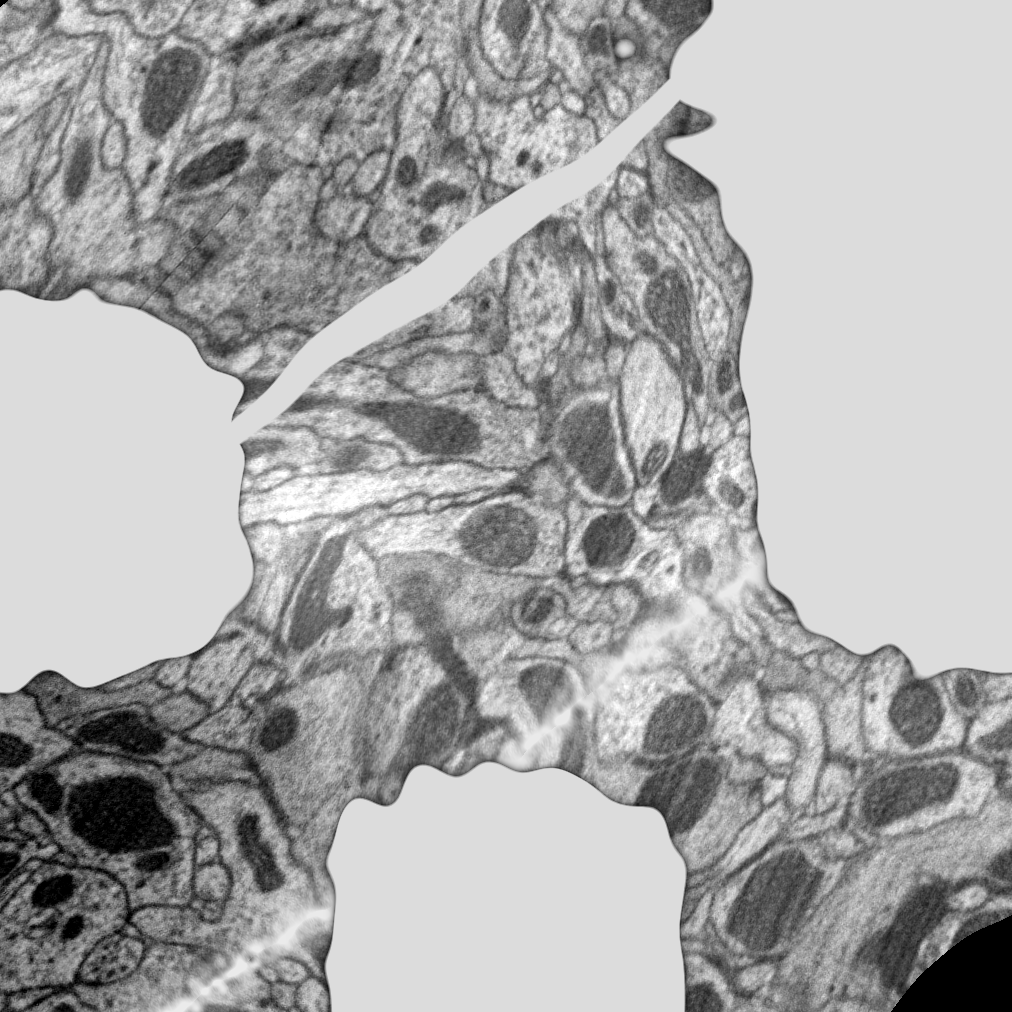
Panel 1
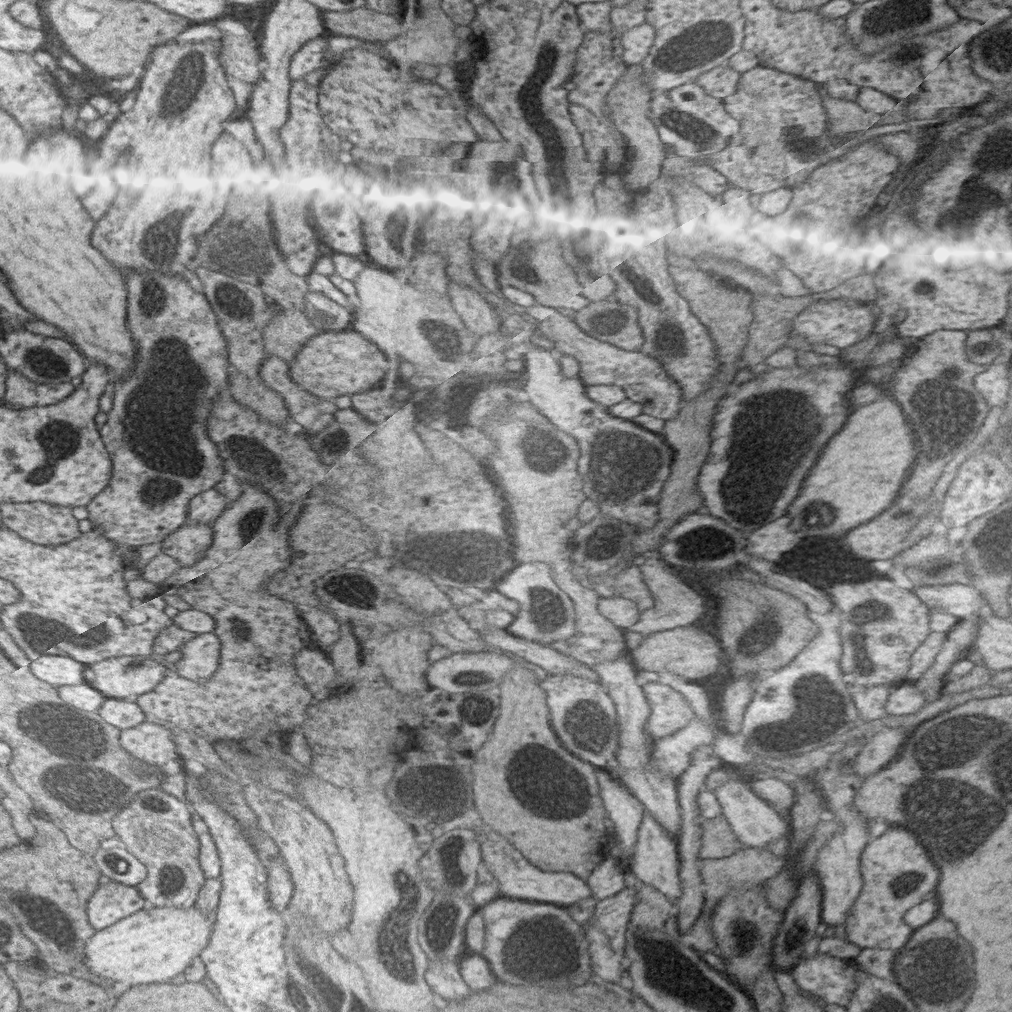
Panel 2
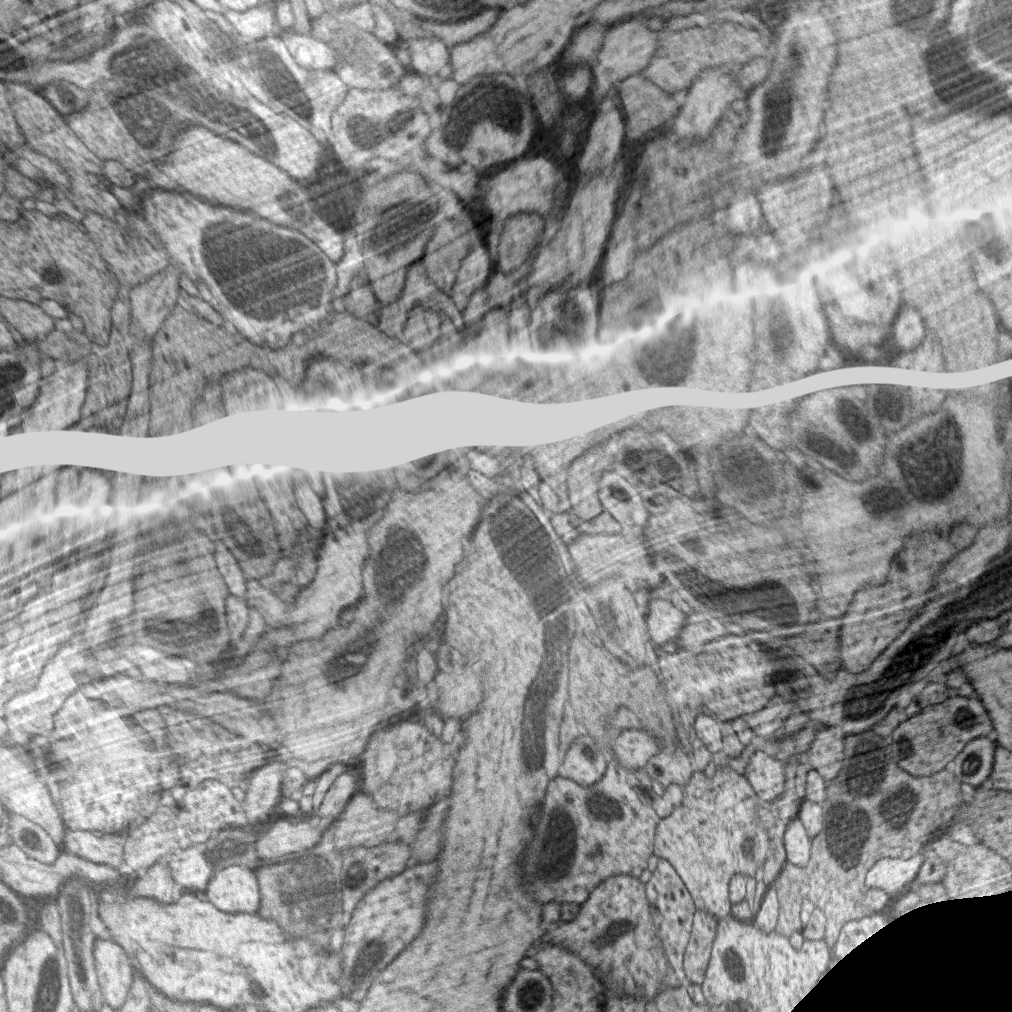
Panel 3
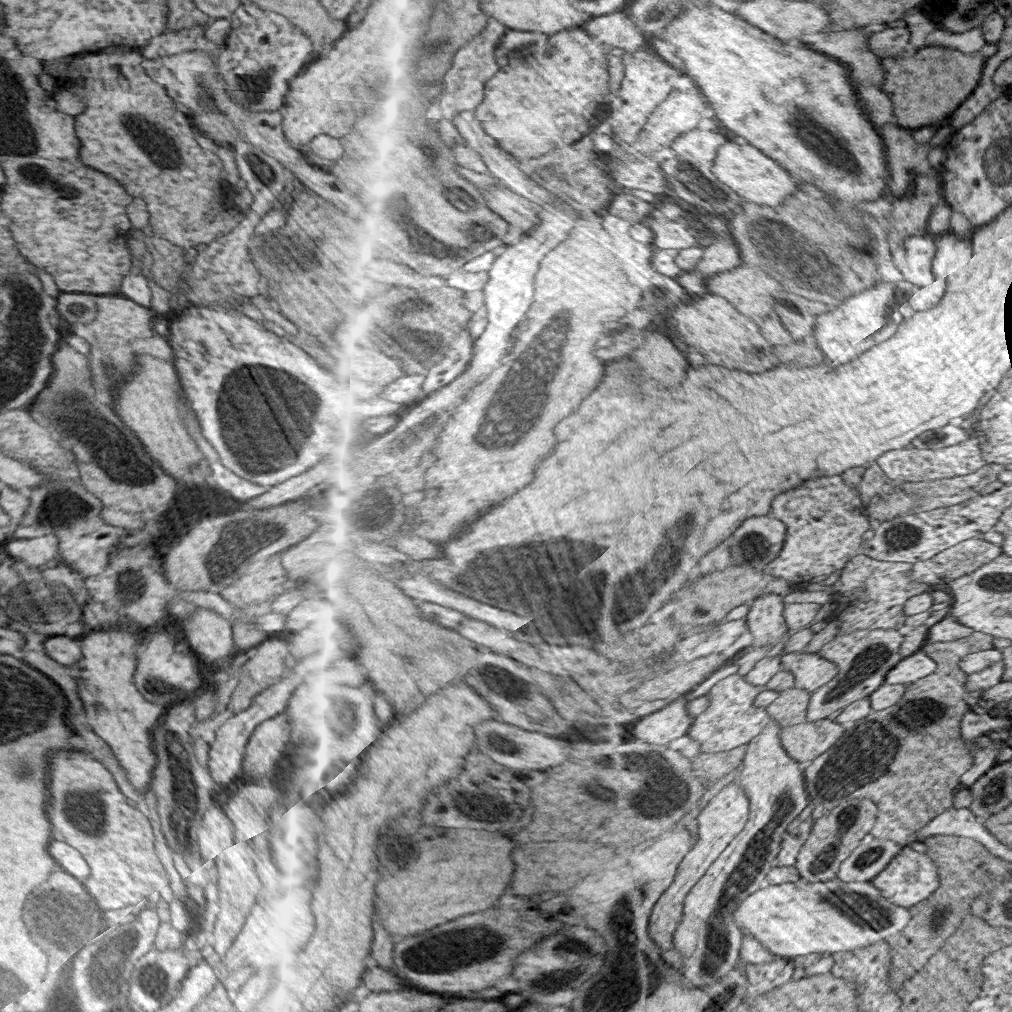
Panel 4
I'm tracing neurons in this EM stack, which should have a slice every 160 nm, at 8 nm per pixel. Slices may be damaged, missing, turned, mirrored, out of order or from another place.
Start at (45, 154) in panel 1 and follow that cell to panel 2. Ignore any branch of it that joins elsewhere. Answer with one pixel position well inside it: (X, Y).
(593, 17)

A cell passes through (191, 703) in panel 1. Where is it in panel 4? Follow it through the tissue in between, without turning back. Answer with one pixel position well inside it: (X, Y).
(744, 295)

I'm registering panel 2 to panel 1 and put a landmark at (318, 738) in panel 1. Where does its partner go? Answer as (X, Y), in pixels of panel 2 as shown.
(385, 476)

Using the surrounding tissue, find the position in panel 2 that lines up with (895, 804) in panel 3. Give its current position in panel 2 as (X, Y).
(85, 784)

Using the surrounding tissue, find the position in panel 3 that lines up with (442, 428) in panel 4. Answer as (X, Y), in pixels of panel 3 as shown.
(364, 517)

